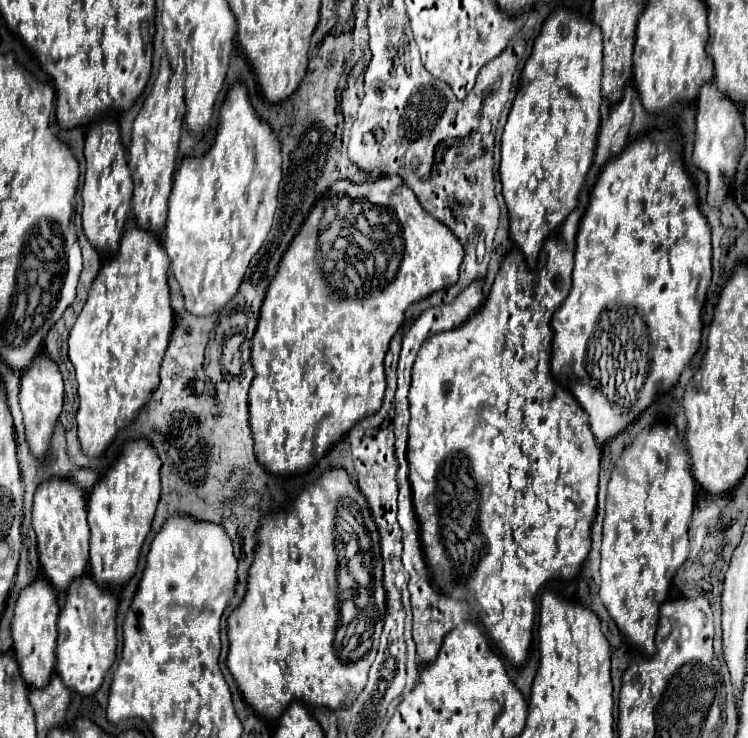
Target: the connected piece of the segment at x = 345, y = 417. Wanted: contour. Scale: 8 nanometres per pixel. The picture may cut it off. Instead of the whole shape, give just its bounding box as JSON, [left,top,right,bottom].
[248,176,464,474]

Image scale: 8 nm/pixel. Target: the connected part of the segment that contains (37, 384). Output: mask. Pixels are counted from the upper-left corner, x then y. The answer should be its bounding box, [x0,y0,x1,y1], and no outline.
[20,354,64,458]

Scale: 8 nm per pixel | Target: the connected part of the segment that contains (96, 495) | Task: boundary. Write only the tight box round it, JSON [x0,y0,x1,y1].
[88,440,160,590]

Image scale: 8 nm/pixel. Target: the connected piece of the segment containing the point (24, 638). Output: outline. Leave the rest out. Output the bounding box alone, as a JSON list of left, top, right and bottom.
[12,578,60,688]

